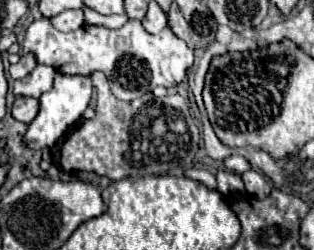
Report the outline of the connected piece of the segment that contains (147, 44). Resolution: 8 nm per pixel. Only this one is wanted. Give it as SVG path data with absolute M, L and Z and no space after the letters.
M38 18L28 26L22 48L24 54L34 54L36 62L48 64L62 74L90 76L94 70L104 72L118 100L140 98L146 88L178 86L194 62L192 50L170 28L160 34L148 34L140 20L128 20L118 30L84 24L74 32L58 32L48 18Z

